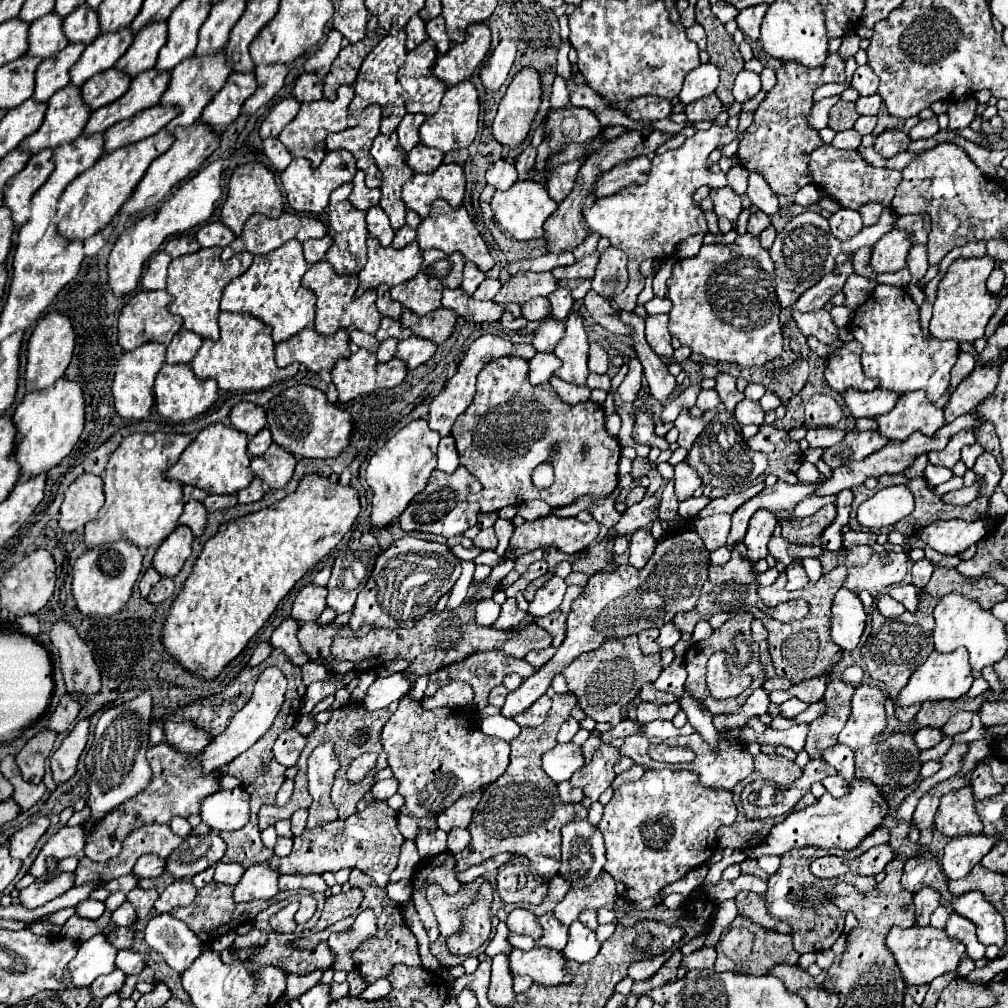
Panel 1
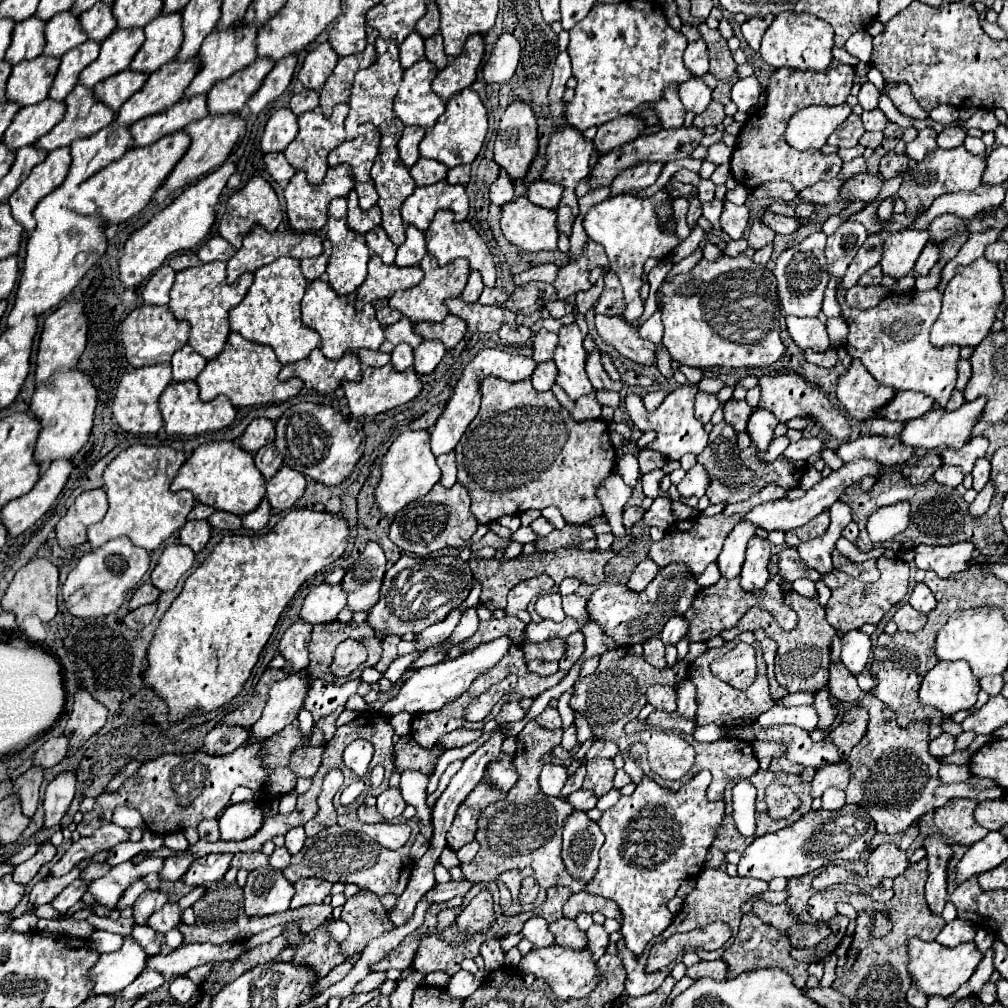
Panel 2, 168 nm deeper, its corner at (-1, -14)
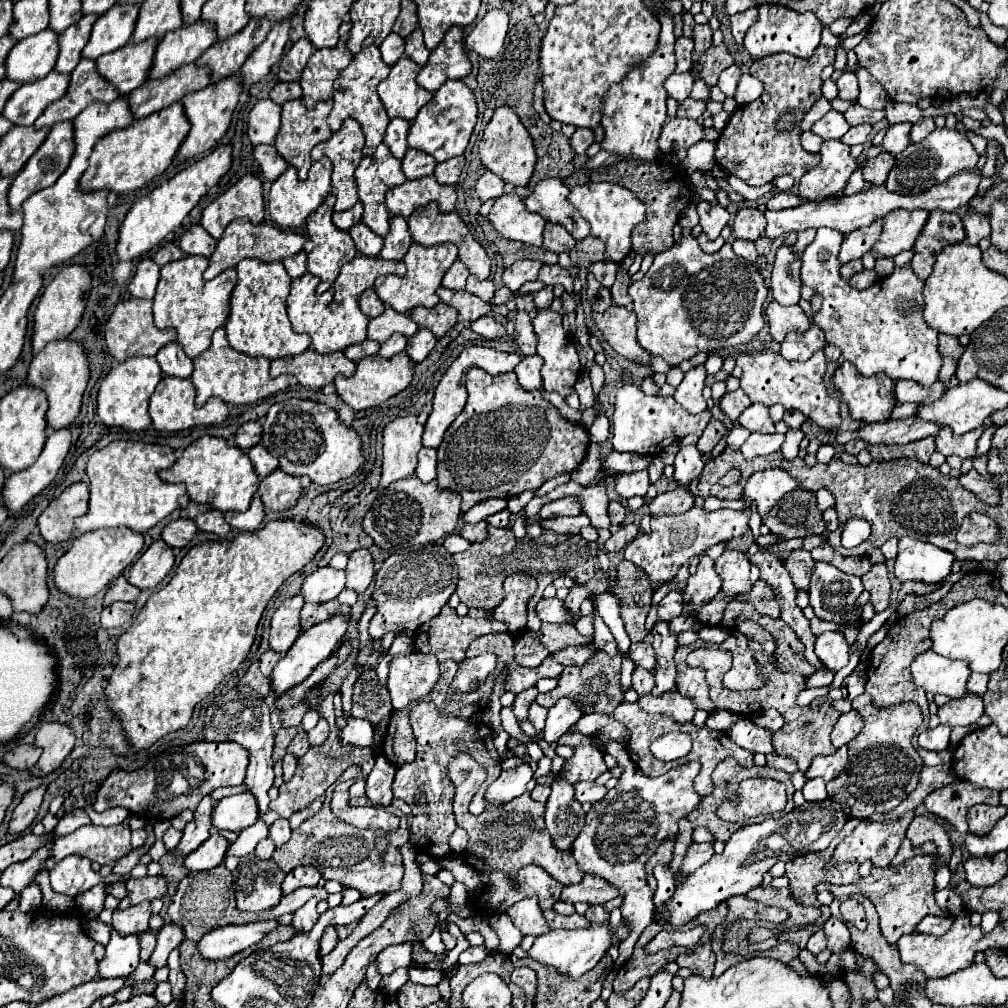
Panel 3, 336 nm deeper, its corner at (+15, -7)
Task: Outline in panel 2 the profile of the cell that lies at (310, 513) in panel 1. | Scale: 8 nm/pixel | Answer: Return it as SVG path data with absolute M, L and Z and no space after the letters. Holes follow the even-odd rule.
M294 508L268 534L260 538L258 534L232 534L218 542L202 566L198 566L188 576L184 590L160 620L154 640L148 648L150 664L144 672L144 680L148 688L166 700L172 720L180 720L196 712L210 712L242 690L286 604L308 578L344 554L348 538L348 520L340 518L338 514L318 512L314 508Z

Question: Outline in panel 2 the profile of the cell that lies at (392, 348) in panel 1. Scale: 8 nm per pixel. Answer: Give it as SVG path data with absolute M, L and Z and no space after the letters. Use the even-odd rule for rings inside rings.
M400 344L400 346L396 346L394 350L392 350L392 360L390 360L390 364L396 368L396 370L406 370L408 366L412 366L412 348L408 346L408 344Z

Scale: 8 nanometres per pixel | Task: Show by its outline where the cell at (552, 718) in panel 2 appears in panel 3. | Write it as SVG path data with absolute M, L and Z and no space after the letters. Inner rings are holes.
M532 703L532 705L530 705L530 711L528 711L528 721L534 725L536 731L542 731L542 729L544 729L546 715L548 715L548 709L540 707L538 703Z

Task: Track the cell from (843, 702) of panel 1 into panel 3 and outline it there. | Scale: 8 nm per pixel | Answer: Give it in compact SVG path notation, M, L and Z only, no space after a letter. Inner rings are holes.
M850 711L850 713L844 713L838 723L834 725L834 731L832 731L832 743L834 747L842 747L842 745L848 745L864 727L864 719L860 717L860 713L856 711Z

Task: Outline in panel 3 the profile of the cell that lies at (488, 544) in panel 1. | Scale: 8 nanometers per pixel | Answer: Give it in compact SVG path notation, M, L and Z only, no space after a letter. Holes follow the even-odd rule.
M480 521L480 523L476 523L476 525L462 525L460 535L462 535L466 541L470 541L470 543L484 541L484 539L486 539L486 535L488 535L486 525L488 525L486 521Z

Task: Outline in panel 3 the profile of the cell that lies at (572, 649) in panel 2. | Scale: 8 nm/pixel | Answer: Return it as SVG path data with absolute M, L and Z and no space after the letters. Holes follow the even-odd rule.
M586 645L586 647L566 647L560 653L554 653L552 657L562 665L584 665L596 653L598 653L598 649L594 645Z

